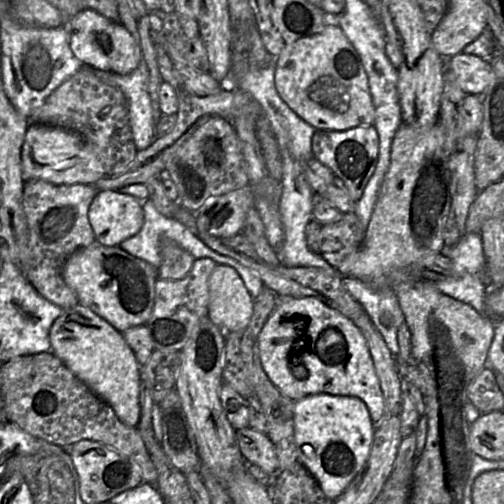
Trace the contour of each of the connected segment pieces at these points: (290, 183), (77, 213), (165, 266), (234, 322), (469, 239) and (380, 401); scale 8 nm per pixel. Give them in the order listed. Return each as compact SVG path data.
M270 64L257 69L249 69L245 74L237 77L231 72L233 80L241 90L248 91L260 103L265 116L277 141L278 152L281 159L282 194L278 201L279 216L283 227L283 242L280 247L282 264L287 267L318 267L334 269L341 275L337 268L332 267L319 254L311 251L306 243L305 228L312 218L313 190L306 181L304 164L312 157L311 143L316 128L300 118L279 96L275 88L275 65Z
M38 179L24 183L22 204L28 242L18 267L42 297L62 308L79 304L76 294L63 279L62 269L69 256L95 242L88 211L96 193L97 189L90 184L56 185Z
M170 239L162 243L162 260L157 269L157 277L167 280L178 280L191 270L195 257Z
M217 264L209 281L209 319L226 334L243 331L254 308L254 298L239 273L231 266Z
M466 232L464 236L459 238L454 246L443 246L441 253L451 259L452 269L449 274L442 274L445 275L443 280L434 281L433 285L443 294L467 303L479 313L485 314L486 308L484 299L487 283L484 279L485 257L480 232Z
M279 296L277 306L259 333L258 349L265 374L284 396L294 401L318 393L354 396L366 404L374 426L381 421L385 401L365 337L351 319L318 298Z

